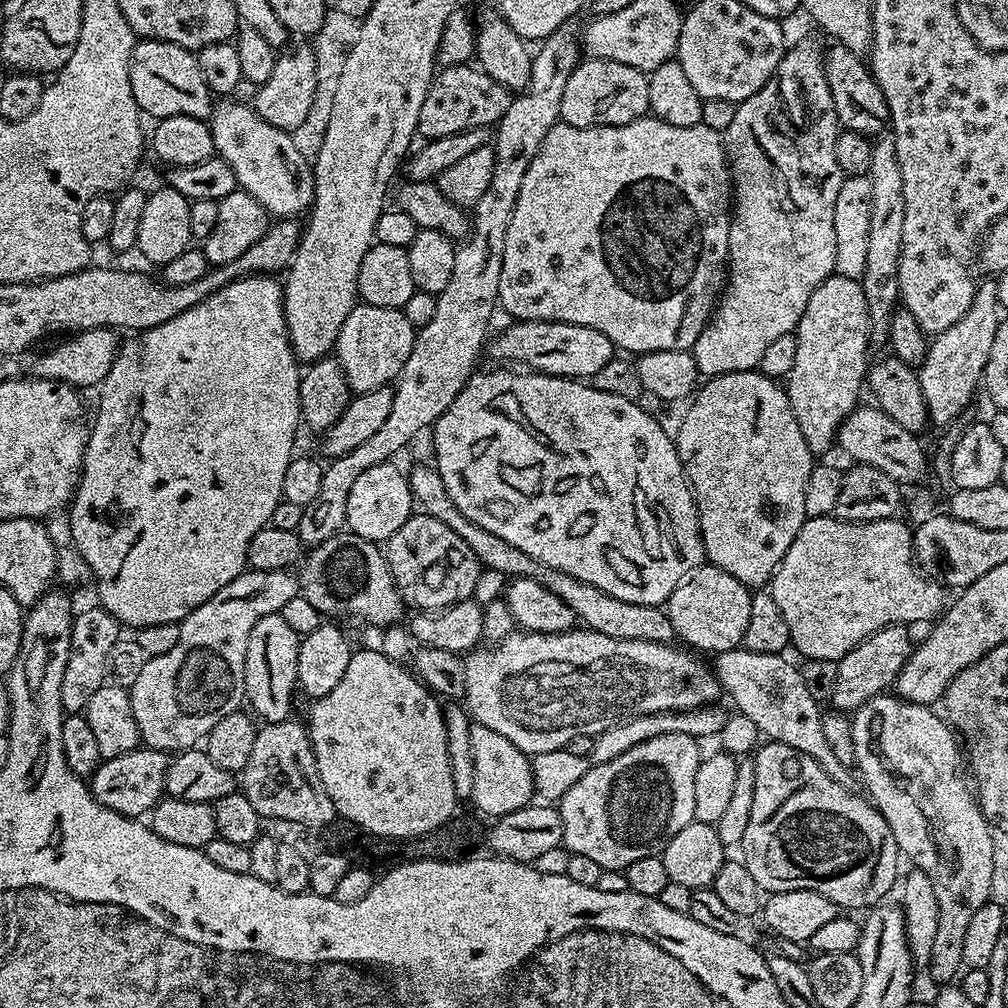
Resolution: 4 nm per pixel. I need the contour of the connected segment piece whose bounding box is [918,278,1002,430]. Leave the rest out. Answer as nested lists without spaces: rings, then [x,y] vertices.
[[[988,278],[988,281],[977,283],[976,293],[970,302],[970,310],[954,322],[954,326],[946,326],[946,330],[935,333],[931,337],[928,353],[922,363],[918,365],[918,375],[922,386],[922,398],[926,398],[928,407],[928,419],[937,429],[942,430],[951,420],[958,419],[965,413],[964,407],[975,394],[976,388],[981,387],[984,378],[984,367],[990,358],[990,346],[994,346],[994,334],[998,330],[1002,319],[1002,309],[996,298],[996,280]]]

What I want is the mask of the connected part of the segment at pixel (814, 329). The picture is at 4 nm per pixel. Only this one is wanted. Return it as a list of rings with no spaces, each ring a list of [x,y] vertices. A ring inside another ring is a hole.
[[[839,274],[827,276],[822,286],[810,294],[810,302],[806,302],[806,310],[802,310],[802,318],[796,324],[794,335],[798,342],[798,354],[794,354],[794,366],[786,377],[788,401],[794,410],[794,418],[798,418],[806,446],[810,446],[813,454],[828,452],[837,443],[842,422],[861,403],[860,388],[862,392],[866,384],[870,363],[870,356],[867,356],[870,349],[870,321],[863,283]]]

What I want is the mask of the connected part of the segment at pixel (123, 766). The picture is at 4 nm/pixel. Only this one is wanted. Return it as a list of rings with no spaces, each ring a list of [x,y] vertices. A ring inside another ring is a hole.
[[[141,746],[132,752],[118,754],[118,758],[105,760],[96,767],[90,777],[92,797],[102,806],[123,816],[143,817],[151,813],[165,795],[164,779],[169,759],[167,751]]]

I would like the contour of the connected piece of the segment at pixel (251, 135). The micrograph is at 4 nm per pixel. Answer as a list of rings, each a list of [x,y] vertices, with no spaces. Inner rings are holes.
[[[224,98],[213,105],[208,120],[215,142],[215,153],[234,170],[236,183],[251,194],[267,211],[278,218],[294,218],[311,207],[313,176],[309,159],[300,154],[291,133],[271,126],[255,109]]]

